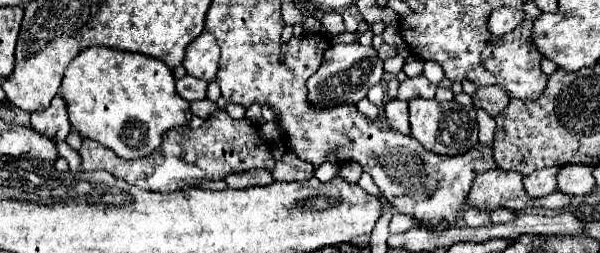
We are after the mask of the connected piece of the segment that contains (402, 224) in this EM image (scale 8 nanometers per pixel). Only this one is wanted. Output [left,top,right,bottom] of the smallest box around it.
[389,214,421,234]

